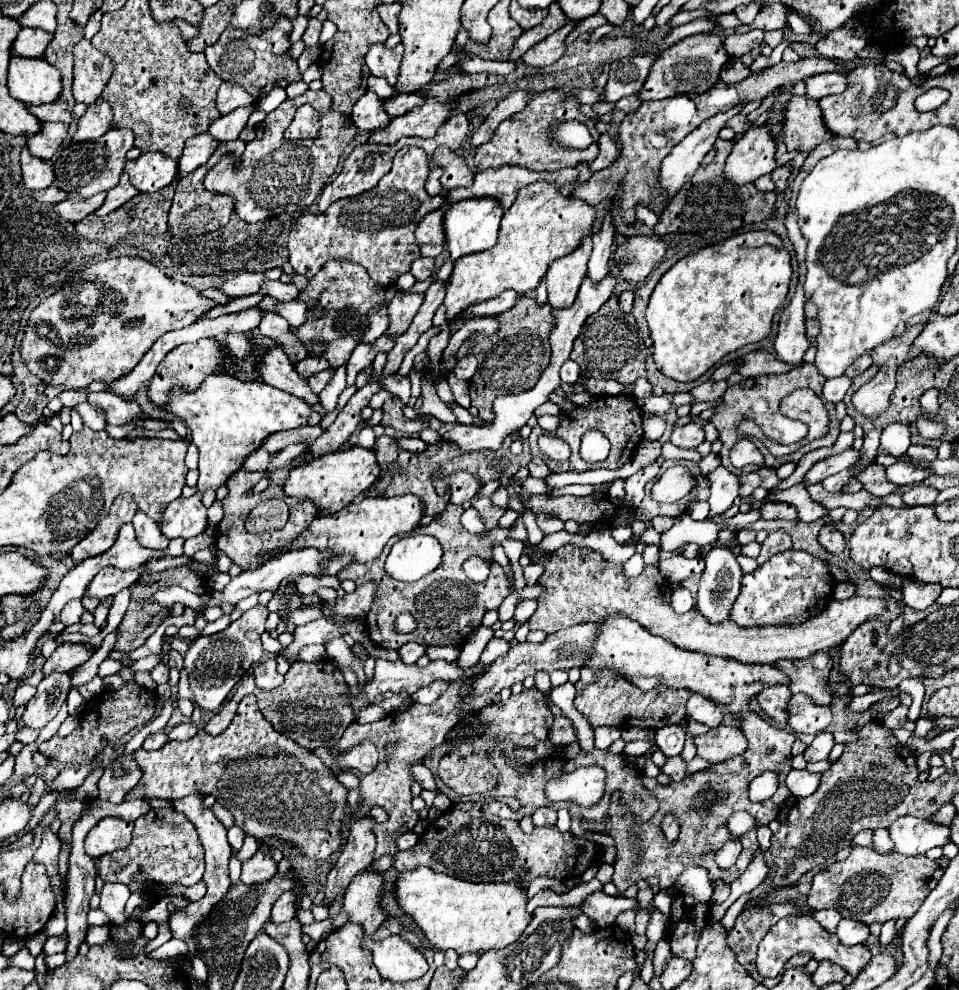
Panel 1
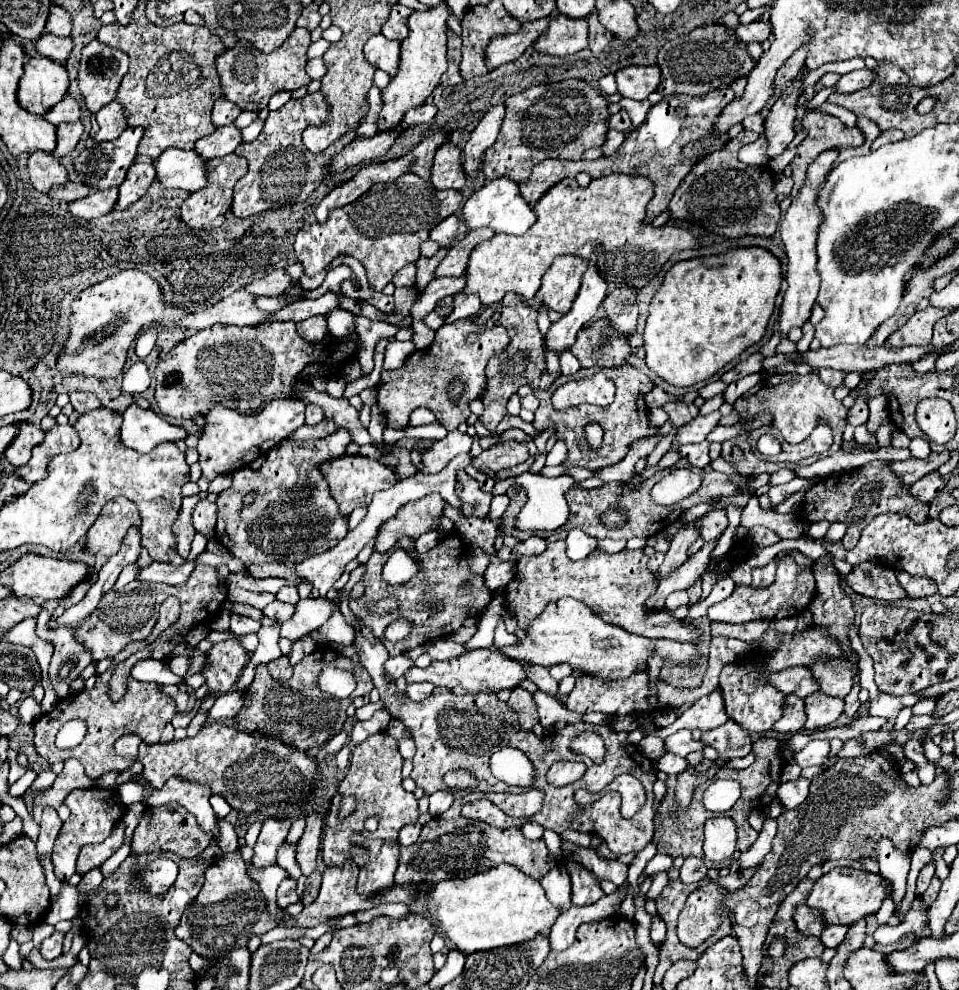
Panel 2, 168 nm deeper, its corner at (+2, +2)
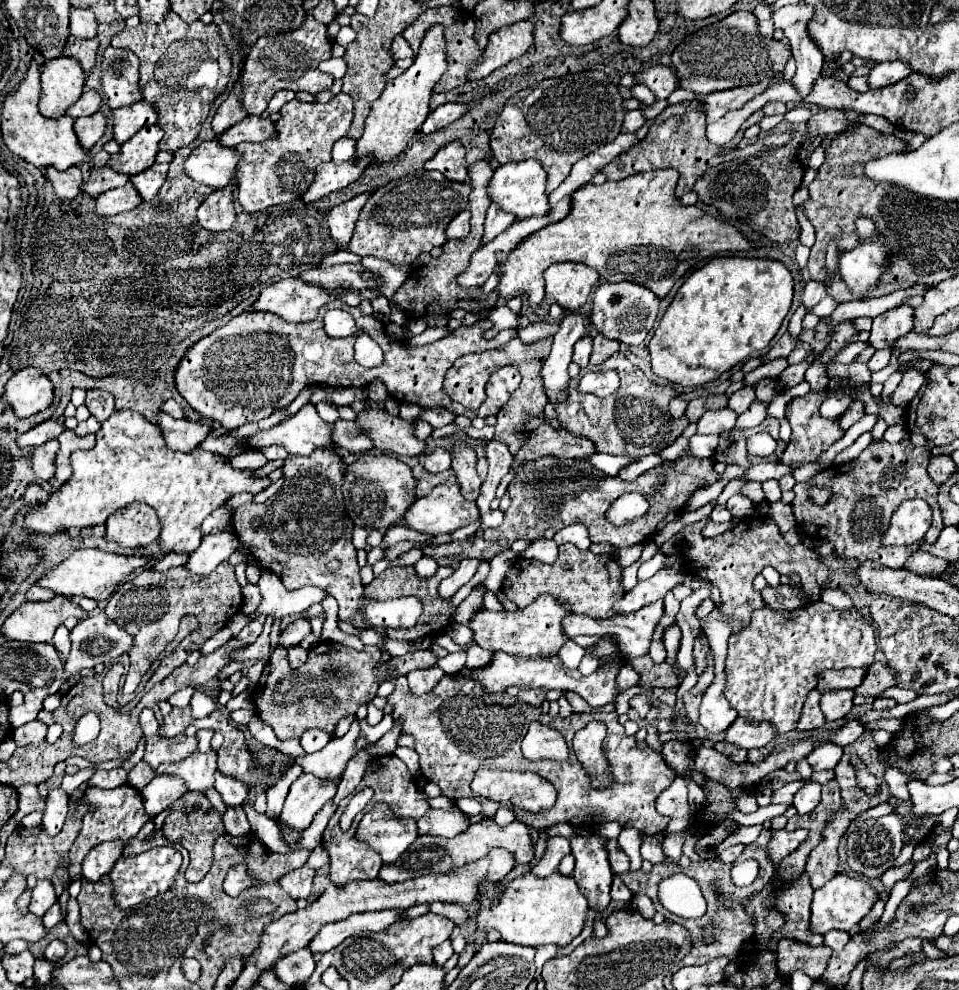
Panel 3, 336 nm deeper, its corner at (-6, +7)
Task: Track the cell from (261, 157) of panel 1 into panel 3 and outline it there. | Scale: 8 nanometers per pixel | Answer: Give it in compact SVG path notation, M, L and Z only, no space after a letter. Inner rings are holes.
M339 92L327 104L291 100L281 108L281 118L275 122L275 136L259 144L239 144L241 160L237 164L239 204L245 212L259 212L269 206L287 204L301 198L315 180L315 168L331 160L333 144L349 132L353 118L353 98Z

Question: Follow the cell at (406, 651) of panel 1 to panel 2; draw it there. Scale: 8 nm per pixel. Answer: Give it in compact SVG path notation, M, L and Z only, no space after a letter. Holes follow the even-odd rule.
M441 637L437 641L427 643L427 655L431 655L435 661L445 661L453 657L461 657L461 653L467 653L463 643L455 643L449 637Z

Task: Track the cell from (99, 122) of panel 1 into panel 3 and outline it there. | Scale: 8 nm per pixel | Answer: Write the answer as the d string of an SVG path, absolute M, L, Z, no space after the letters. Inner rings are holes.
M147 102L121 106L113 110L113 136L119 144L123 144L133 134L137 134L145 124L155 124L155 122L157 122L157 114L153 106Z

